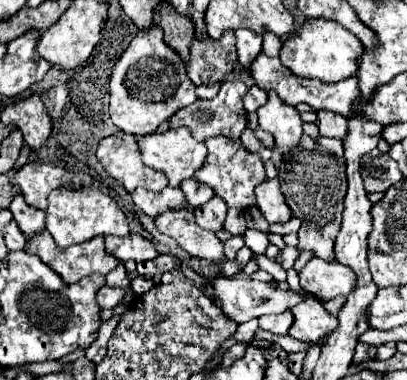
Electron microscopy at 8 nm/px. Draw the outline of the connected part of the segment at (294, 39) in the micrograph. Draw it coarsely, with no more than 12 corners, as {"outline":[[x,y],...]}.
{"outline":[[308,20],[282,44],[296,76],[324,84],[358,72],[362,42],[330,20]]}

